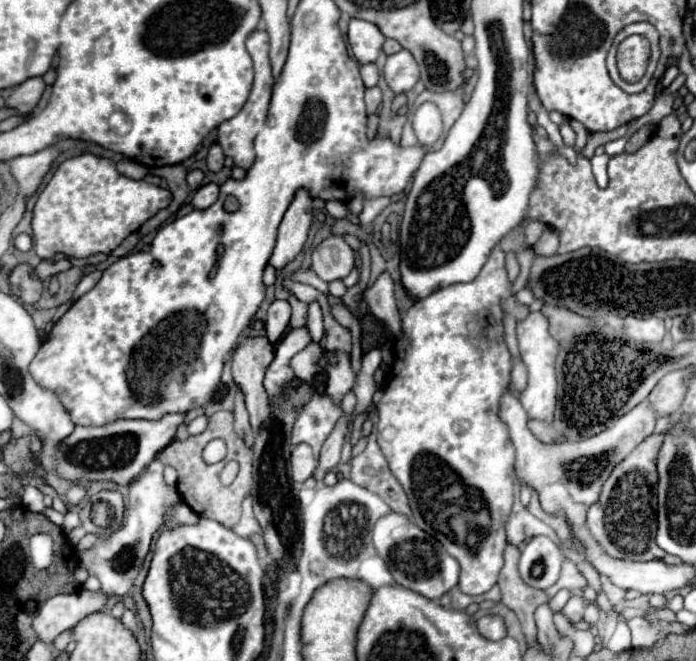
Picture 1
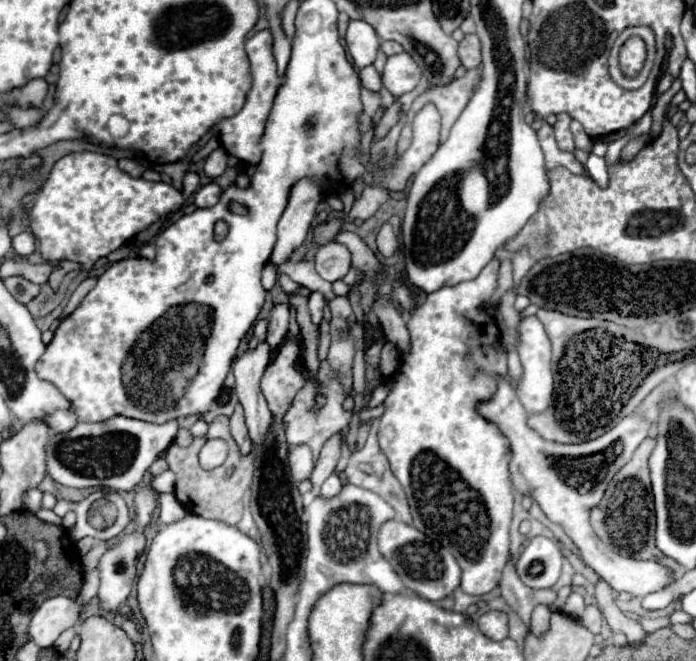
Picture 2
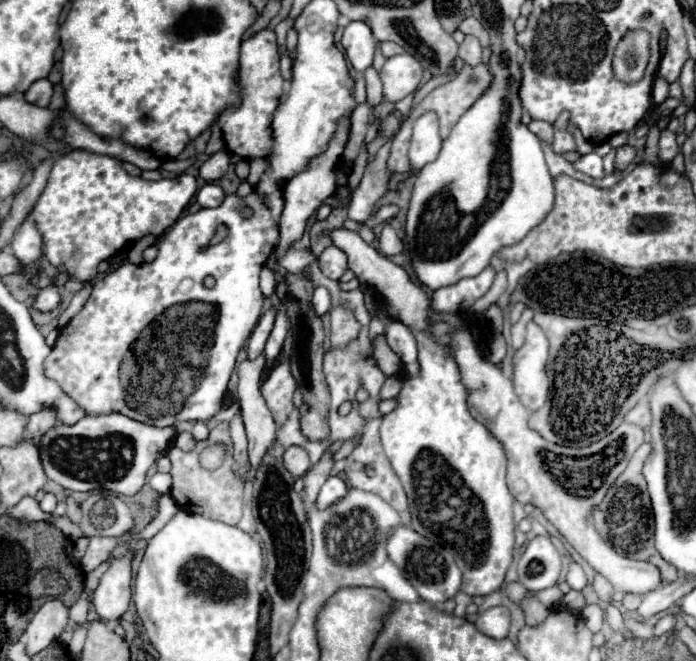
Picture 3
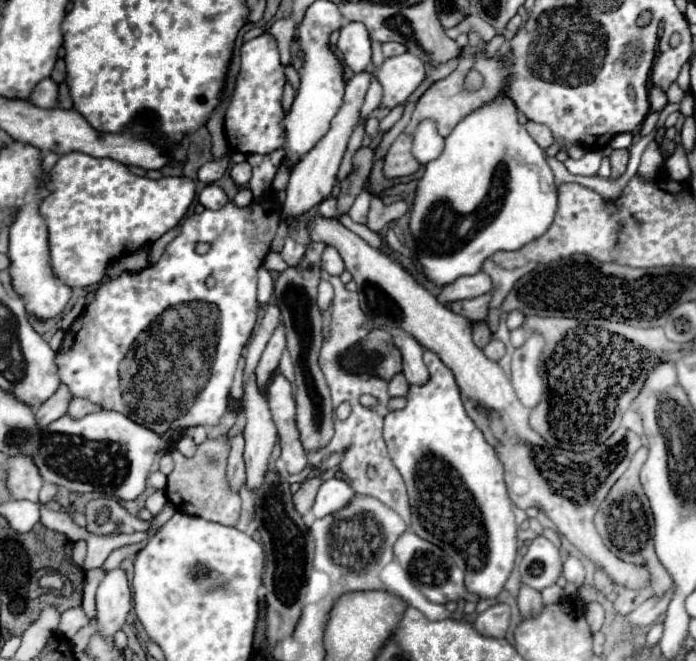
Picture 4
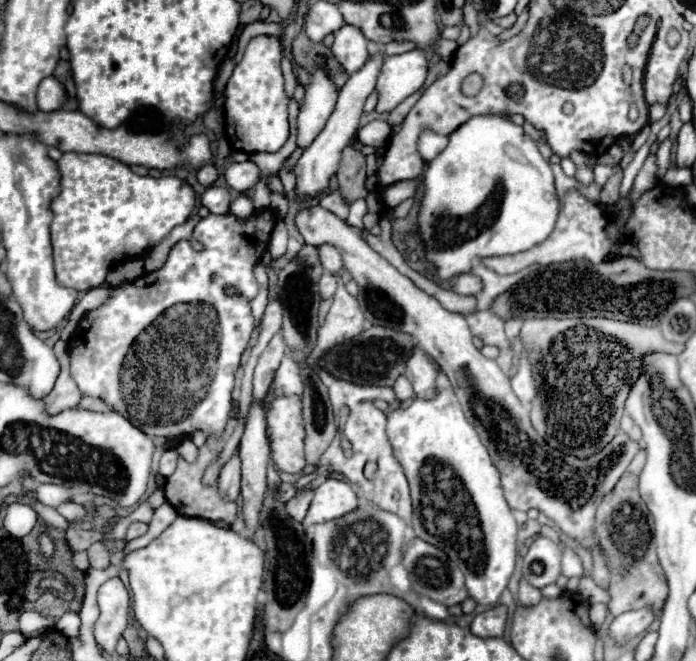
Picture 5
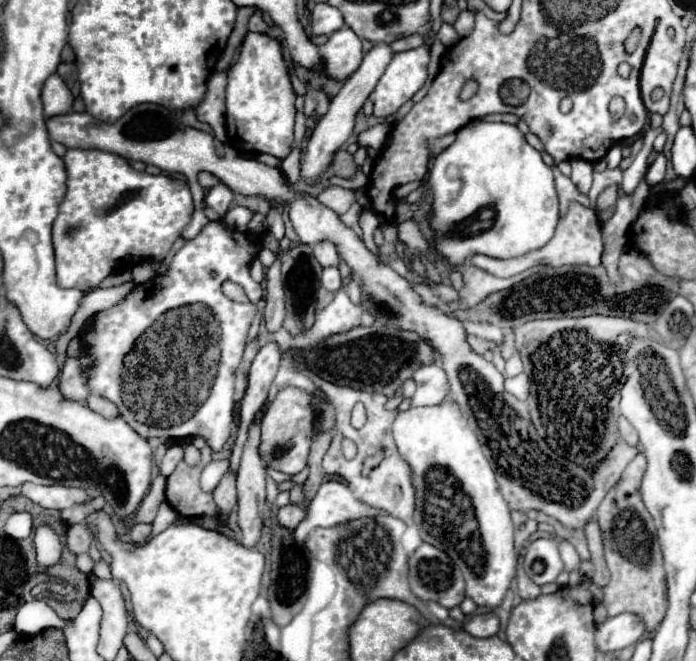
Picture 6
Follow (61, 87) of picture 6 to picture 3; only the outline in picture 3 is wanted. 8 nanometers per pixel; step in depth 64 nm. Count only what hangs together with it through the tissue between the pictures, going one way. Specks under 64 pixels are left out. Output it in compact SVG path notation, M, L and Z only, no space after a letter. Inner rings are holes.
M36 80L26 92L24 92L24 100L36 106L48 106L52 98L52 84L48 80Z

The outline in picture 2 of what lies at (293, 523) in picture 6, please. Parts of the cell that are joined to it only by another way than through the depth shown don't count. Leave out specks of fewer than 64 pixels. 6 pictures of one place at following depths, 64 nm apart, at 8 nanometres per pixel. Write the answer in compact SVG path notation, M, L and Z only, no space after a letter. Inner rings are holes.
M334 434L332 438L328 438L328 442L324 444L322 452L320 452L320 458L314 466L314 472L310 476L312 484L314 484L314 492L320 494L320 486L322 482L334 472L336 464L338 464L338 458L340 458L340 444L342 444L342 434Z

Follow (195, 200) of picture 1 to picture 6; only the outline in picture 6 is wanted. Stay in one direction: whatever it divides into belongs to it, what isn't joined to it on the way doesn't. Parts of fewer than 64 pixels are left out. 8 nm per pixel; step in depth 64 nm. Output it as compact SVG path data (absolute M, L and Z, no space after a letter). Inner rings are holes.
M216 184L204 196L204 204L208 208L212 208L216 214L224 216L226 214L226 208L232 204L232 190L226 184Z

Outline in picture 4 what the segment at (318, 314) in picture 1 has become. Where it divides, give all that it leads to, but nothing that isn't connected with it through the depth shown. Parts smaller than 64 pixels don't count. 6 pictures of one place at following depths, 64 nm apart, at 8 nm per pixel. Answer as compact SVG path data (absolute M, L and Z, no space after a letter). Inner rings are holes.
M320 282L318 286L318 308L326 310L332 302L332 286L328 282Z

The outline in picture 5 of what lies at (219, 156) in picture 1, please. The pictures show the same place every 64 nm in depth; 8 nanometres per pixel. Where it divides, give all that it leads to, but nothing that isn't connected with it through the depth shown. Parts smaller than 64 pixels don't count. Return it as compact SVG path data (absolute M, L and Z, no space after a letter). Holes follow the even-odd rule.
M206 164L206 166L202 166L198 170L198 182L202 186L212 186L218 176L220 176L220 172L218 172L218 168L214 164Z

